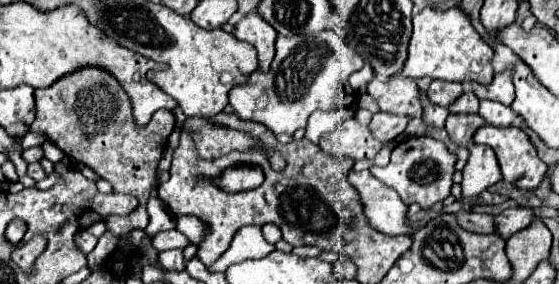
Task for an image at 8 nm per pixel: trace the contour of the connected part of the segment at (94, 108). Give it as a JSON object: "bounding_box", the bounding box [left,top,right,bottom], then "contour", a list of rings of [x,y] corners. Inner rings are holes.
{"bounding_box":[30,67,174,253],"contour":[[[84,67],[76,73],[70,73],[58,79],[48,89],[34,91],[36,101],[36,119],[30,131],[46,135],[64,155],[74,161],[88,165],[98,177],[106,179],[116,193],[128,193],[138,199],[134,213],[126,217],[108,217],[106,227],[118,239],[116,249],[130,253],[134,247],[126,241],[128,233],[134,229],[144,229],[148,225],[146,203],[150,191],[160,185],[158,163],[166,149],[166,139],[172,133],[174,115],[172,111],[160,109],[154,113],[152,121],[146,127],[138,127],[130,115],[130,99],[122,91],[120,83],[98,67]]]}

